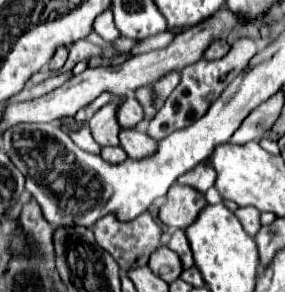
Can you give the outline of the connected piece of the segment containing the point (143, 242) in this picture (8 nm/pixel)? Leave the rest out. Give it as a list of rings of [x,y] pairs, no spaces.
[[[145,211],[143,215],[139,215],[131,223],[117,221],[115,214],[109,213],[109,217],[103,217],[95,223],[93,233],[95,233],[97,243],[101,247],[105,247],[105,251],[117,261],[117,265],[123,271],[127,271],[127,269],[133,269],[133,267],[139,267],[139,265],[147,265],[149,255],[161,245],[161,233],[163,231],[161,231],[159,223],[151,217],[151,213]]]

